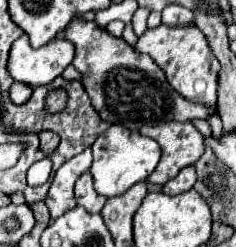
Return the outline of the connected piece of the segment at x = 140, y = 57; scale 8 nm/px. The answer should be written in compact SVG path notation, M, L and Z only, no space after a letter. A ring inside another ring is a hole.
M74 18L64 32L64 38L76 48L72 66L82 74L80 82L102 120L110 124L122 124L130 130L140 130L146 124L156 126L170 120L190 122L196 118L208 120L212 114L216 114L216 106L196 104L180 96L168 84L164 72L154 64L154 60L150 60L150 56L134 52L134 48L122 38L110 36L94 22L82 22L80 18Z

